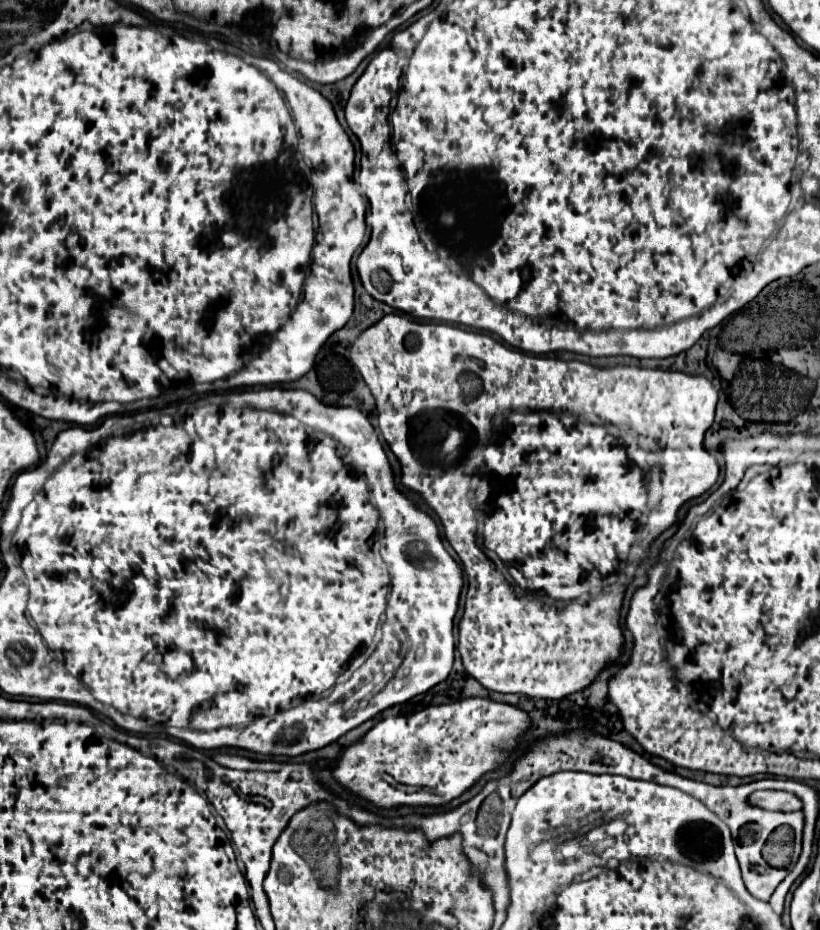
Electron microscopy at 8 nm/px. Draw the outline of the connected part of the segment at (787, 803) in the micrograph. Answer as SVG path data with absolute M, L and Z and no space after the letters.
M759 790L751 794L751 804L765 808L765 810L781 810L781 812L795 812L803 808L803 802L789 792L775 792L775 790Z

